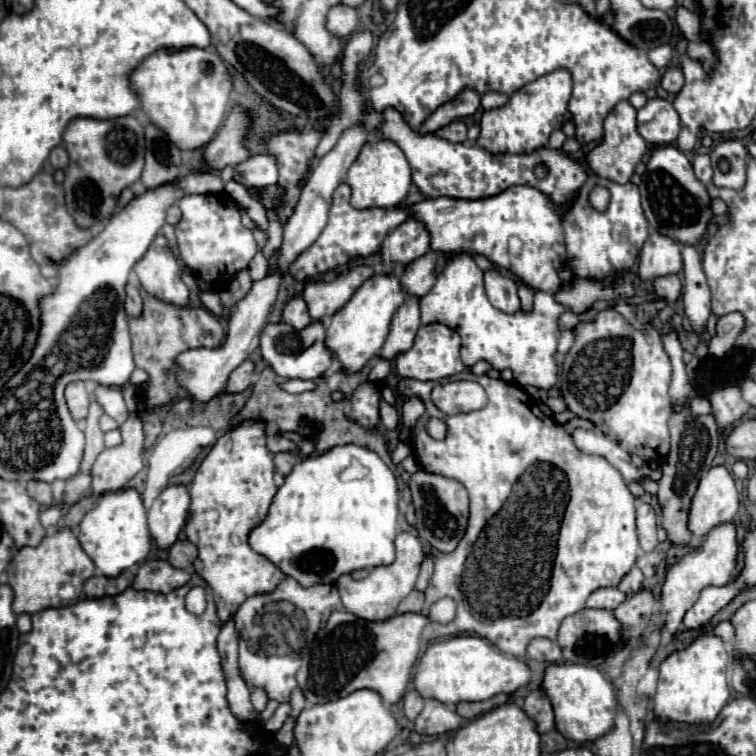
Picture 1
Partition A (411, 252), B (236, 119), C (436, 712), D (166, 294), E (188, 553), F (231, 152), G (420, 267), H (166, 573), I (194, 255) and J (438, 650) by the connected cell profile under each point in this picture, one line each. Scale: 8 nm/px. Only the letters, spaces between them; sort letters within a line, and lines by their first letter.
A
B F
C
D
E
G
H
I
J

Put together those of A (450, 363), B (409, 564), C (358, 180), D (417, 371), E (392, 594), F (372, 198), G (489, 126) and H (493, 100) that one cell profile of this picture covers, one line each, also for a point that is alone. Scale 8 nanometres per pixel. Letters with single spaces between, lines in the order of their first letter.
A D
B E
C F
G
H

